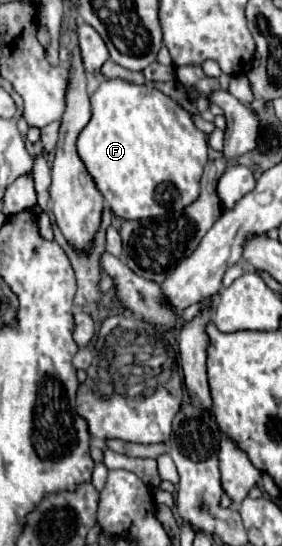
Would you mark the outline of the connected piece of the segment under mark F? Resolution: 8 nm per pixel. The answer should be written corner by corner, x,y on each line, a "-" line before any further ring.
106,79
90,97
92,119
78,135
78,155
94,179
98,191
120,219
160,217
168,211
182,211
200,195
200,177
208,161
206,135
198,131
188,115
174,99
148,85
134,85
122,79

